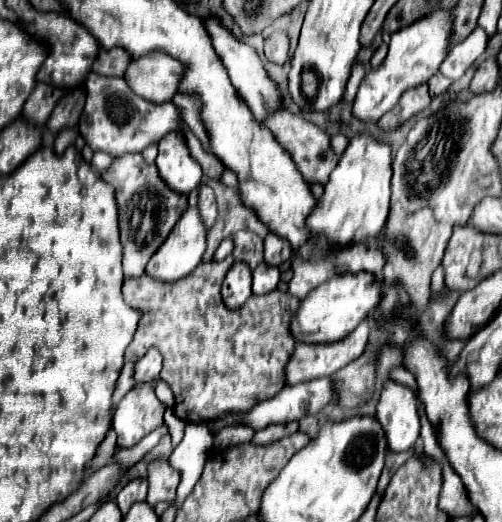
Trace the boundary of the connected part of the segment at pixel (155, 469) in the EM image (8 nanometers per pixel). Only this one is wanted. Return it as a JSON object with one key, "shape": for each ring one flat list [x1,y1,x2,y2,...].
{"shape":[[162,458,148,466,148,482,150,482,150,488,148,488,146,502,150,506,156,506,162,500,168,500,168,502,174,500,180,474,178,470,168,466,168,458]]}

